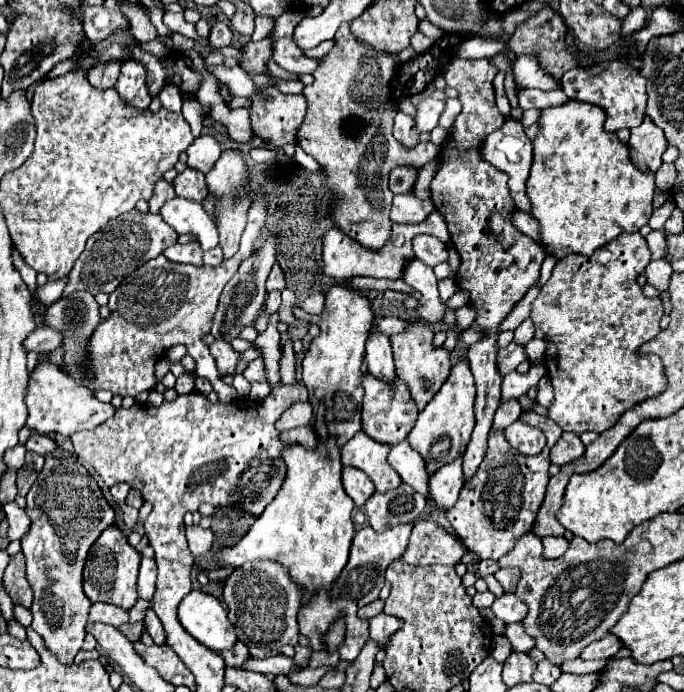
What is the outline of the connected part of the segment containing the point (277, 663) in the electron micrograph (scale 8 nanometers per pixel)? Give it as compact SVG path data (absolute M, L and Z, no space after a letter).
M276 654L276 656L270 656L270 658L264 658L264 660L256 660L256 658L250 658L244 666L240 666L242 670L254 670L254 672L262 672L262 674L286 674L288 670L294 670L294 662L292 658L288 656L282 656L282 654Z

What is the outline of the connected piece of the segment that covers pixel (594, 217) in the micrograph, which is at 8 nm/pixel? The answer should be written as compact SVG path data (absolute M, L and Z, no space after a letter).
M568 100L566 104L544 108L536 124L540 132L534 140L534 162L526 182L526 194L532 204L530 214L540 224L540 244L546 254L558 260L568 254L590 256L596 248L612 242L620 232L638 232L648 224L656 190L654 176L644 176L644 172L628 160L628 146L622 144L616 134L602 130L604 112L600 112L600 108L580 100Z

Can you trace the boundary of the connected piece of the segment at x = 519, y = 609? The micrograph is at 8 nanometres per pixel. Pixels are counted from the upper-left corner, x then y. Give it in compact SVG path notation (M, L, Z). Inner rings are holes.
M504 592L504 594L496 596L496 600L492 604L492 612L502 622L512 624L512 622L524 620L524 616L528 614L528 606L514 592Z

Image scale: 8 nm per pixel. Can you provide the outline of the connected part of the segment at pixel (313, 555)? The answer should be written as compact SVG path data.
M320 404L314 422L318 444L314 450L294 444L282 450L286 478L276 500L272 500L262 516L256 518L250 532L232 548L222 548L212 556L214 566L242 566L250 560L276 560L288 568L296 584L304 588L302 604L320 588L330 588L340 570L348 562L350 544L354 538L352 498L342 488L342 462L336 438L326 432L324 404Z

